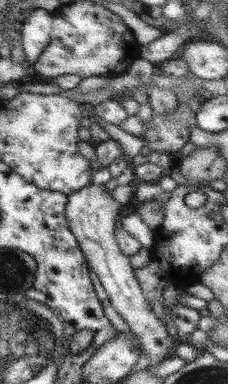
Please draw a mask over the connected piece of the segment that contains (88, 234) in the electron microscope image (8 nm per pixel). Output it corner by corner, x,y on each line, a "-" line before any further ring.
87,184
80,190
66,195
67,203
64,216
68,223
68,228
81,249
84,261
89,269
97,275
103,290
109,298
111,308
121,316
123,322
129,326
131,335
139,341
139,352
145,352
150,366
159,364
161,360
172,356
176,342
173,337
167,334
165,325
157,321
155,313
151,310
151,304
147,303
140,280
130,264
127,257
121,255
121,250
117,247
114,233
119,222
117,212
120,204
115,202
109,192
105,189
105,184

